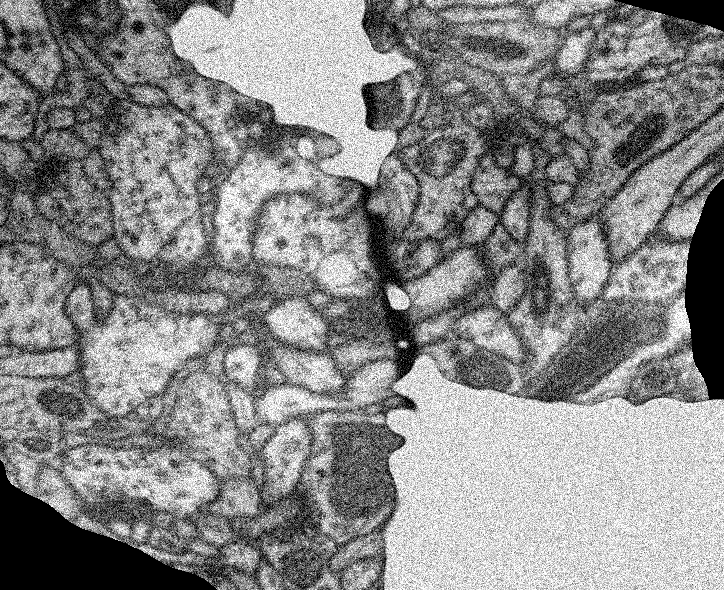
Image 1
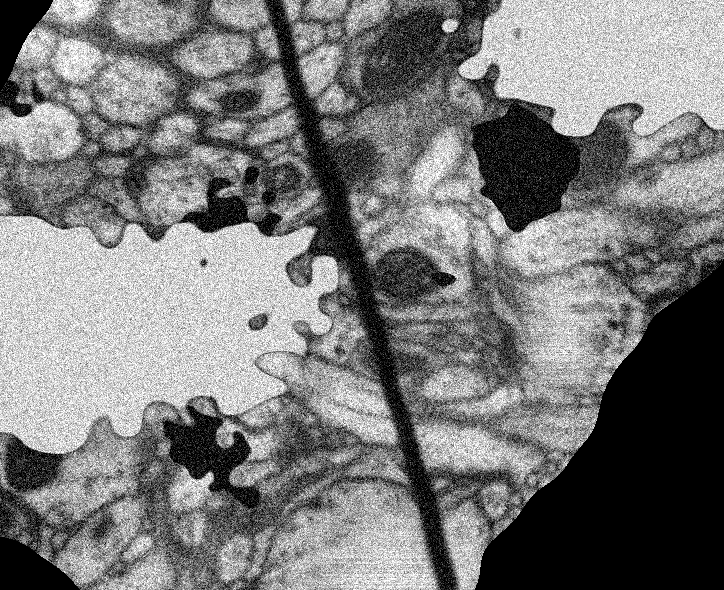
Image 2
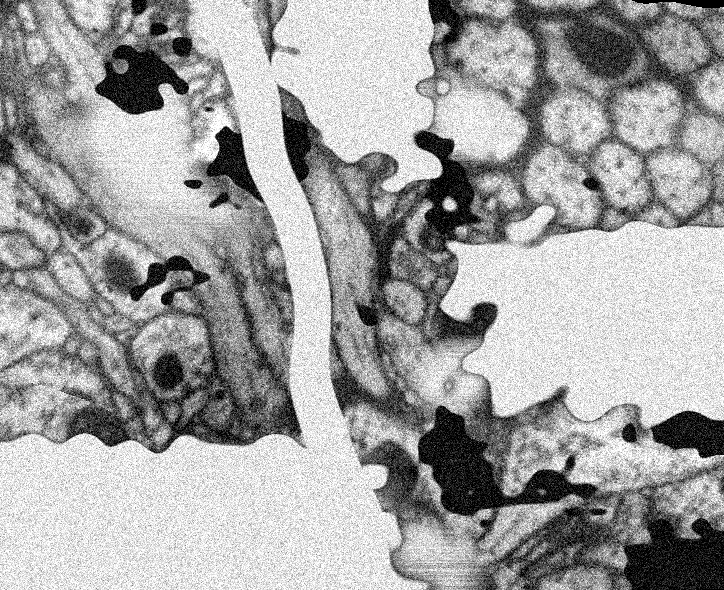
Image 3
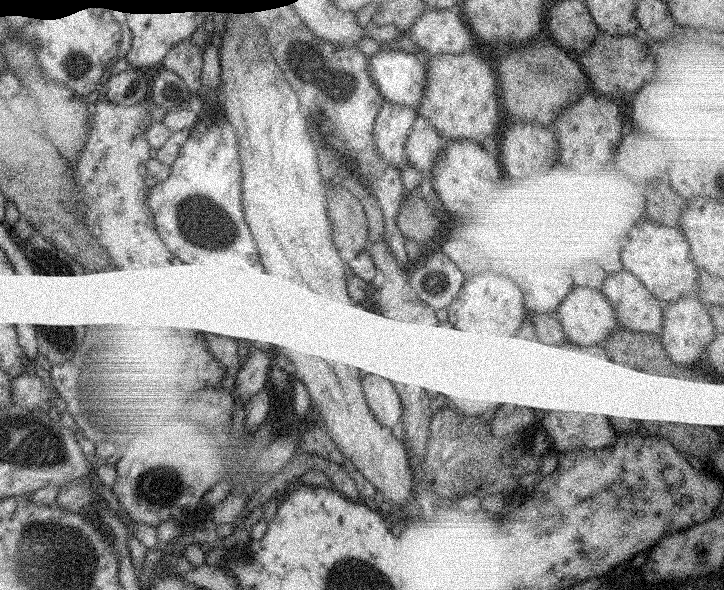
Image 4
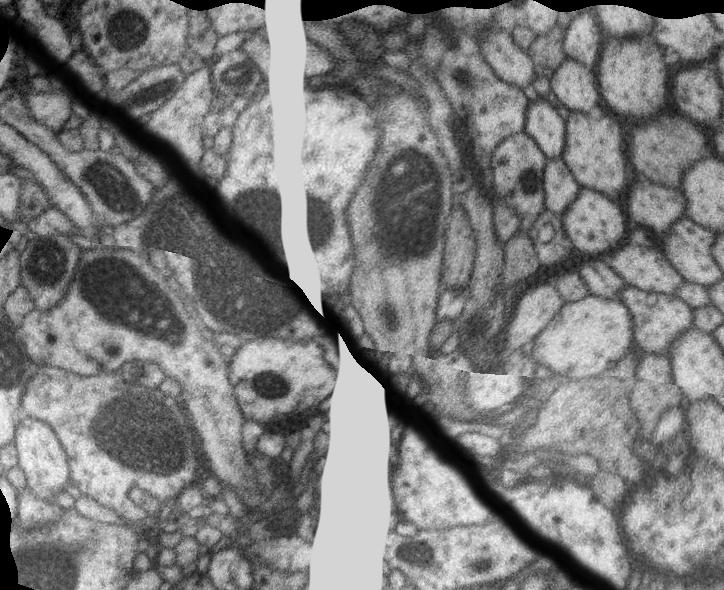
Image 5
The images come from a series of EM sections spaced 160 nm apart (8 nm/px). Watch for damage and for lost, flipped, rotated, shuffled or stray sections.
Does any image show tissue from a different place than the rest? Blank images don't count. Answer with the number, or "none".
1

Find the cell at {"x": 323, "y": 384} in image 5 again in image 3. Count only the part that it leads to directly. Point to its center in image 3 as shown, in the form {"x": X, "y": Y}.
{"x": 174, "y": 349}

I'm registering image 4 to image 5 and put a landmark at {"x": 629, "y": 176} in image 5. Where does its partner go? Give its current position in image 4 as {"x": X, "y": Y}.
{"x": 519, "y": 130}

